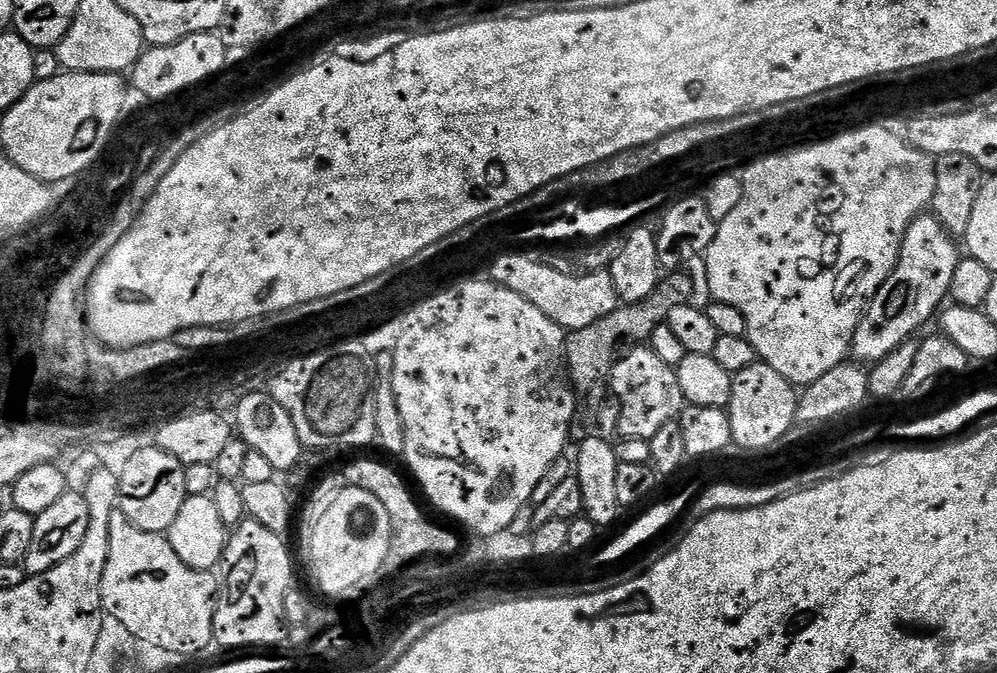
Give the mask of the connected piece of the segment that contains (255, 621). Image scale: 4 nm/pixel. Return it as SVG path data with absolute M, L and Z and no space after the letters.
M247 518L231 529L228 545L224 548L222 561L224 576L222 572L220 590L216 597L216 609L214 610L214 626L212 627L213 641L217 645L220 643L224 650L266 648L279 645L285 639L284 606L289 599L288 587L292 584L292 556L288 553L284 542L286 542L284 536L274 534L270 530L266 530L266 526Z

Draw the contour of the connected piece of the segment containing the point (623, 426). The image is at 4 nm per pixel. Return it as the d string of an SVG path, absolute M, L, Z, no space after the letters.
M648 346L633 348L612 367L610 392L620 403L619 435L630 440L651 441L662 426L673 423L686 408L675 368L666 366L666 362L662 362L662 358L658 358Z

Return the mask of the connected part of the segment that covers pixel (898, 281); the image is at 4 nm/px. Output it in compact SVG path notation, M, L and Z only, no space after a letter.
M920 214L913 220L912 225L906 230L904 241L900 244L900 257L894 270L888 275L884 285L870 297L864 309L864 315L860 318L860 325L854 330L850 352L857 361L868 366L877 364L898 346L913 339L917 335L915 332L932 315L933 319L941 311L942 305L949 299L950 282L954 282L954 270L958 270L958 262L962 258L961 249L958 244L956 249L955 243L957 244L957 241L937 222L935 216Z

